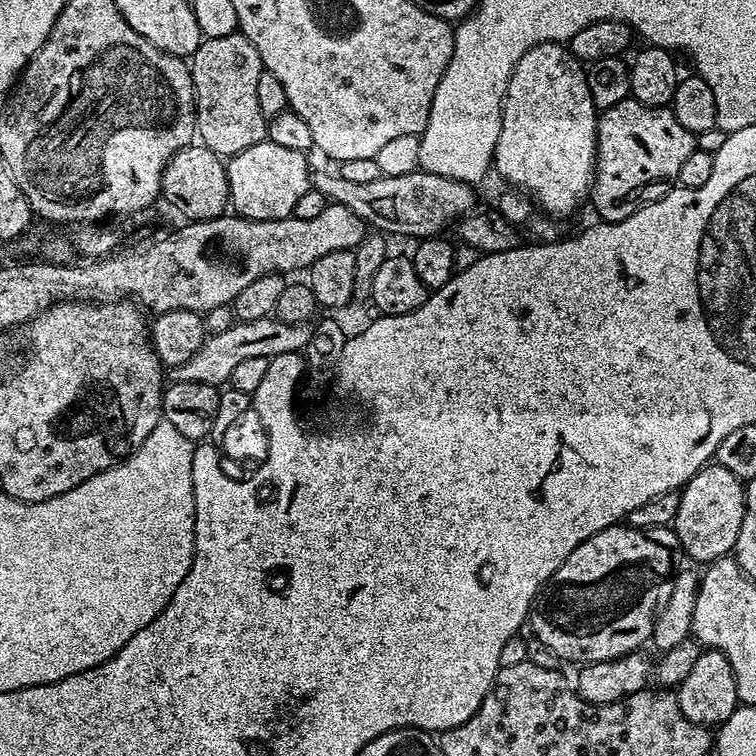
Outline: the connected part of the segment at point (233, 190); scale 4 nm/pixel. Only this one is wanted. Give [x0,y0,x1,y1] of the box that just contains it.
[226,140,310,220]

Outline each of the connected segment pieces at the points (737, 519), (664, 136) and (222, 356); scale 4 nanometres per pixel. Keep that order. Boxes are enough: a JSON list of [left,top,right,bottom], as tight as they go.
[[674,462,745,562],[590,99,697,224],[170,316,312,386]]

